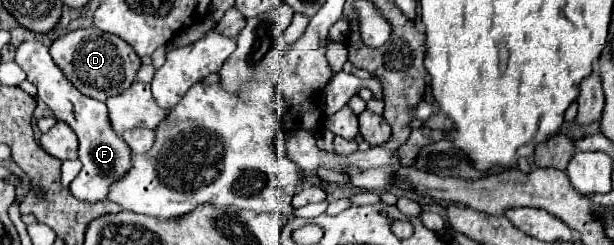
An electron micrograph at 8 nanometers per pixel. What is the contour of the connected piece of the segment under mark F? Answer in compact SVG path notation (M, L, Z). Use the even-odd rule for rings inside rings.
M40 40L32 42L22 42L16 48L16 64L26 72L28 80L38 88L38 98L48 104L56 120L66 122L78 136L80 148L78 148L78 158L82 162L82 170L70 184L70 192L78 200L86 202L100 202L106 200L110 186L132 168L132 152L128 152L128 146L124 140L120 140L120 134L116 134L110 126L108 120L108 108L104 102L98 102L94 98L88 98L80 94L64 76L64 72L54 64L48 46L42 44Z

